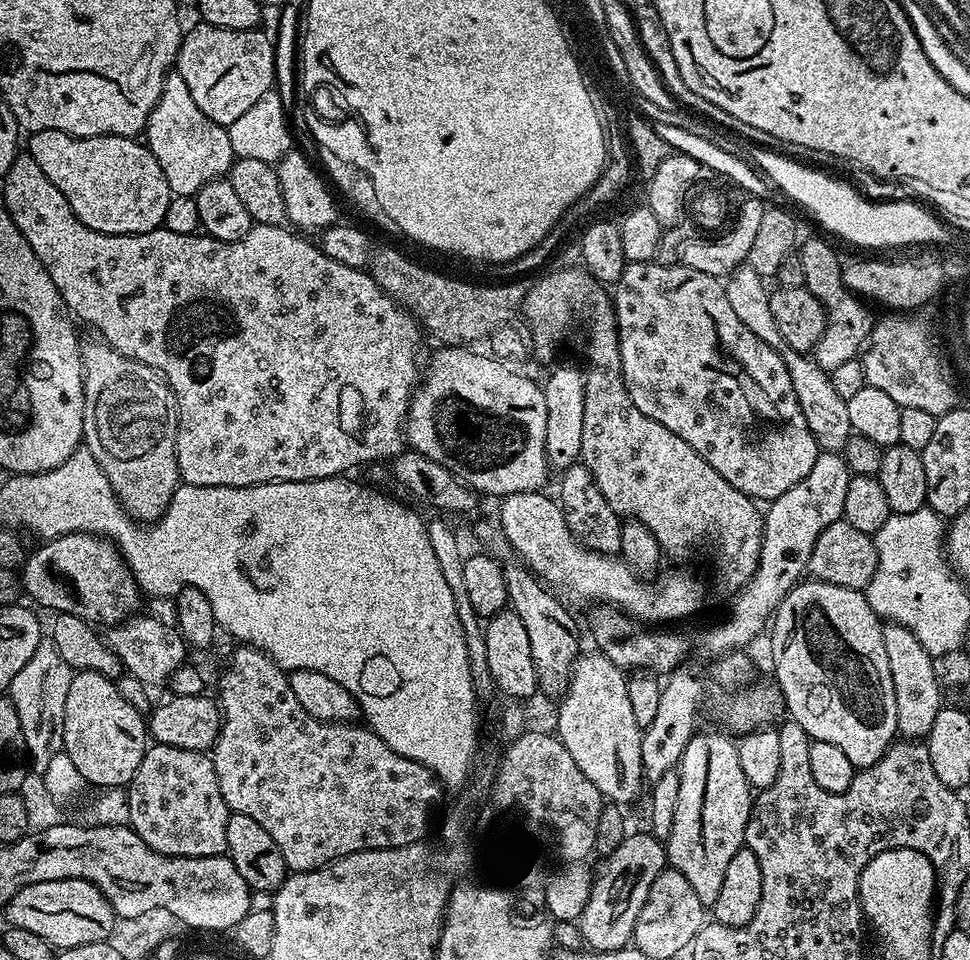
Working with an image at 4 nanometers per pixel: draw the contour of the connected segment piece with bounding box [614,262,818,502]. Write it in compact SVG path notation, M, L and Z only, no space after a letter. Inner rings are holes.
M638 262L626 265L622 270L622 278L614 286L616 329L618 330L624 385L630 398L634 398L634 406L638 406L638 410L642 410L642 414L646 414L646 418L654 418L654 422L662 422L662 426L666 426L666 430L678 434L678 438L682 438L682 442L686 442L686 446L694 446L694 450L698 454L702 454L702 458L706 458L706 462L710 462L710 466L714 466L714 470L718 470L718 474L722 474L722 478L726 478L726 482L730 482L730 486L734 486L734 490L742 490L742 494L751 496L757 502L771 502L777 500L782 494L786 494L786 490L798 486L798 482L802 482L802 478L806 478L806 474L810 474L810 469L814 467L818 455L818 447L814 434L808 436L808 433L799 428L795 428L797 432L787 432L786 434L774 434L774 430L770 428L770 422L768 422L770 407L776 409L778 416L792 420L794 425L800 425L801 413L794 388L789 376L784 371L782 358L738 319L728 301L724 287L725 285L717 277L699 273L698 270L690 270L682 263L662 265L657 262ZM758 370L777 370L779 372L775 380L767 379L765 381L768 388L765 392L758 392L758 386L754 386L760 380Z

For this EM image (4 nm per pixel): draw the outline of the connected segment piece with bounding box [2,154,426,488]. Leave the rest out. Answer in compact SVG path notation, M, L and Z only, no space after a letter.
M27 154L14 158L14 166L10 166L10 170L2 178L2 184L2 202L14 226L18 226L22 238L30 242L30 250L38 254L38 262L46 266L46 274L54 278L54 286L58 286L58 294L69 313L81 325L89 324L100 335L97 337L109 344L115 352L126 354L126 358L134 358L158 370L168 379L168 384L176 395L177 464L183 483L245 488L255 484L325 480L331 476L351 473L351 468L356 468L359 464L372 466L380 462L380 459L391 461L398 453L405 451L404 421L408 418L408 403L422 376L420 347L426 336L420 323L405 308L393 302L374 283L367 271L334 262L334 258L325 254L323 247L316 245L315 248L308 241L311 239L307 235L287 232L287 227L278 224L253 223L250 231L234 242L222 242L207 234L172 233L165 226L133 236L115 236L90 230L76 217L74 210L70 210L70 202L66 202L62 190L58 190L58 186L54 186L54 182L50 182L50 178L42 174L42 166L38 166L38 162L34 162L34 158Z

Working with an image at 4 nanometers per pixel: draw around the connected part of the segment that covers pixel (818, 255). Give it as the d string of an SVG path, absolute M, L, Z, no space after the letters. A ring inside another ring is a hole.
M812 236L805 244L803 241L799 245L798 253L802 271L805 274L805 285L824 307L826 317L824 333L814 349L816 363L823 366L835 366L847 360L857 359L874 323L874 315L872 316L871 310L868 309L871 307L846 286L840 256L826 241Z

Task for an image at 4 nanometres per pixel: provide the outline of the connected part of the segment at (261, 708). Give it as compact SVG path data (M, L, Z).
M236 646L232 652L232 657L228 660L228 669L220 676L220 733L216 739L216 745L210 749L210 755L214 762L214 774L218 774L218 790L222 790L222 798L226 802L229 813L237 812L246 814L249 818L254 818L264 829L270 833L270 838L274 838L278 850L282 850L282 858L286 858L286 866L289 873L312 872L315 868L325 868L327 864L334 864L336 861L346 858L355 852L362 850L378 850L379 848L397 848L413 844L425 839L432 828L432 811L440 804L445 789L442 787L440 779L436 773L430 771L426 766L414 762L410 758L402 758L378 734L371 728L360 722L350 724L324 724L318 718L306 714L306 709L300 705L298 698L294 698L294 690L290 690L288 673L278 667L259 648L251 646Z

